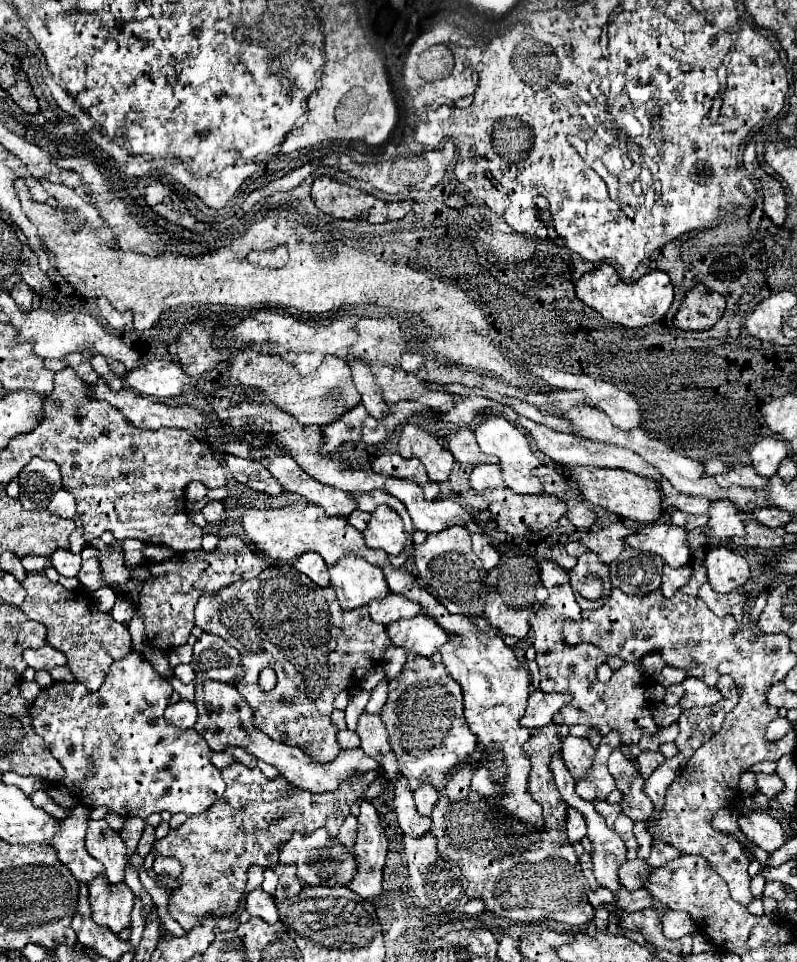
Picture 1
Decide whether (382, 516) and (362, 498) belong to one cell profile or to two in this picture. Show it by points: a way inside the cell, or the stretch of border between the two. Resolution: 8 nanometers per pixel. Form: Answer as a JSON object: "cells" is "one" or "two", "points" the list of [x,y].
{"cells":"two","points":[[371,513],[381,505],[389,505],[391,509],[394,509],[402,517],[405,531],[410,535]]}

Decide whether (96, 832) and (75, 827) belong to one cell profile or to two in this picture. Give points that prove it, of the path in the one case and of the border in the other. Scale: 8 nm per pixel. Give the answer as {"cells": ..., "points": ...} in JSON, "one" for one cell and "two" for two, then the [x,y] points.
{"cells":"two","points":[[90,820],[86,830],[86,848],[91,857],[101,862],[102,866],[105,866],[105,877]]}

